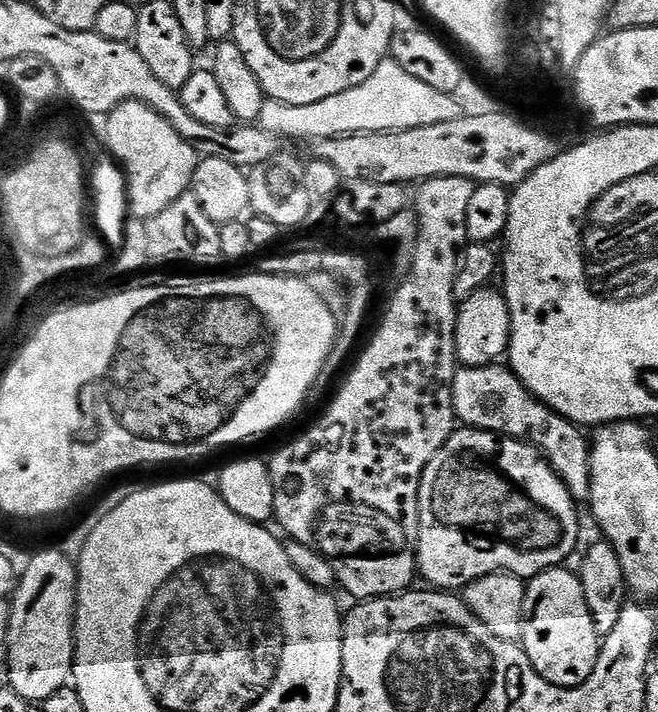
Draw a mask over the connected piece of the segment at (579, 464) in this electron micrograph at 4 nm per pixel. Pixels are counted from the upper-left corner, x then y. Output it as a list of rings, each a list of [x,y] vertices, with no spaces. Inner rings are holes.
[[[503,363],[487,364],[477,368],[461,367],[454,378],[452,393],[454,394],[454,410],[457,421],[461,425],[470,428],[481,428],[484,432],[495,432],[497,436],[509,438],[526,438],[527,443],[538,449],[541,456],[547,460],[550,467],[558,474],[558,478],[568,488],[568,493],[573,500],[584,502],[588,500],[590,490],[590,465],[588,465],[588,454],[590,451],[590,440],[583,436],[581,429],[569,420],[559,416],[554,409],[547,408],[537,396],[532,394],[525,384],[519,380],[511,367]]]

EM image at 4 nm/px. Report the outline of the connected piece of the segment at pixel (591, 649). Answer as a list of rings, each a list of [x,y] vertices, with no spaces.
[[[564,566],[547,568],[545,572],[540,572],[527,581],[524,589],[524,621],[520,624],[520,635],[518,637],[518,643],[530,658],[534,670],[539,676],[546,678],[546,682],[550,682],[553,688],[576,688],[579,684],[584,684],[586,678],[590,678],[590,674],[594,674],[594,666],[598,662],[598,654],[600,653],[602,643],[602,638],[594,626],[594,618],[590,616],[590,606],[586,606],[586,594],[582,590],[582,582],[580,581],[579,575],[575,571],[567,572],[566,569],[567,567]]]

